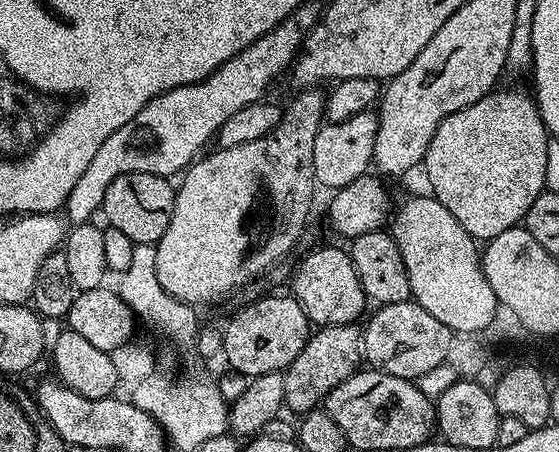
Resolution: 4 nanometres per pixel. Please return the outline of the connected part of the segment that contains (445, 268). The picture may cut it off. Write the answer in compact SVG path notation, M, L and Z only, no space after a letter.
M424 193L407 202L401 214L398 212L390 224L389 233L395 239L397 249L401 249L401 257L409 273L411 299L419 303L425 313L433 313L433 317L437 317L437 321L441 321L451 332L488 330L497 314L497 300L483 272L480 248L461 221L457 221L457 217L453 217L453 213L449 213L439 199Z

